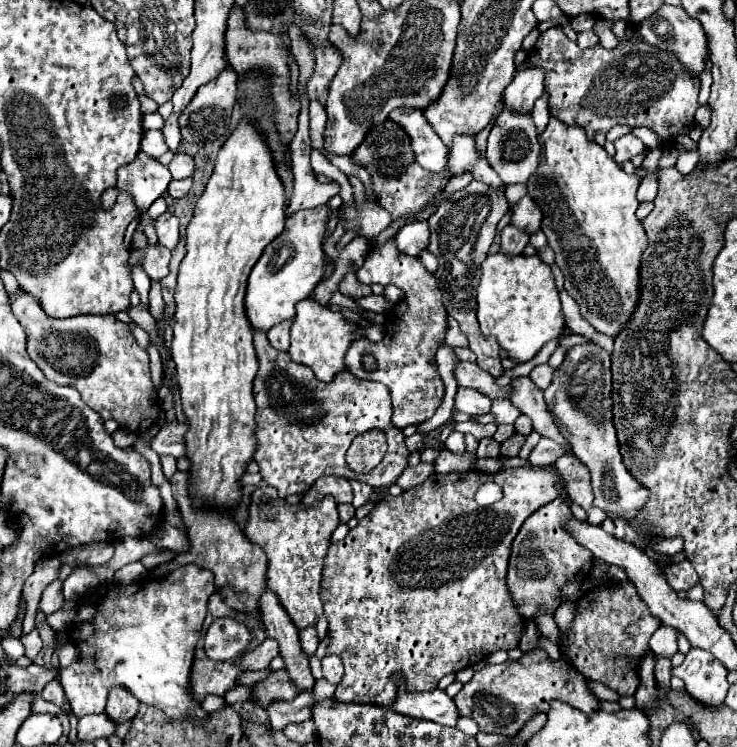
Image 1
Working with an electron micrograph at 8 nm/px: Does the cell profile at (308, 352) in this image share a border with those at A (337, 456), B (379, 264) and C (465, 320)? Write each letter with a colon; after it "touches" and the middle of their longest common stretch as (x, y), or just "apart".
A: touches (312, 370)
B: touches (348, 349)
C: apart

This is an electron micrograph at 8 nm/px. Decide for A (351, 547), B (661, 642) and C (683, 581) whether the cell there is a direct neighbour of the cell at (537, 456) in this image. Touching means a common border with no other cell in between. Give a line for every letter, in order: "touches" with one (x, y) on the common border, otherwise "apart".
A: touches (542, 465)
B: apart
C: apart

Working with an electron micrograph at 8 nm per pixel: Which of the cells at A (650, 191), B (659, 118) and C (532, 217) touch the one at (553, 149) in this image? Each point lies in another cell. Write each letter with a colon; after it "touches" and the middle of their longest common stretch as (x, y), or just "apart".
A: touches (636, 192)
B: touches (573, 125)
C: touches (539, 207)

